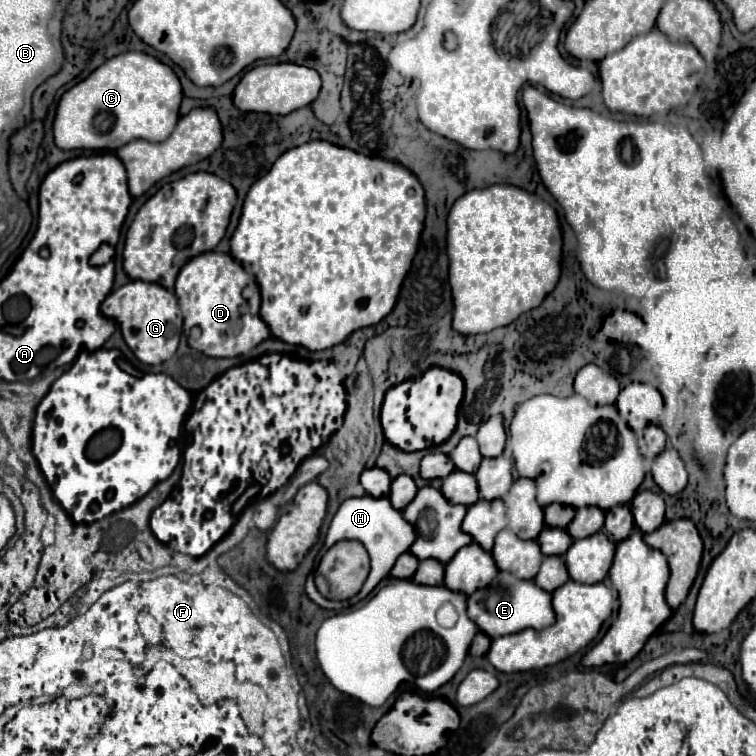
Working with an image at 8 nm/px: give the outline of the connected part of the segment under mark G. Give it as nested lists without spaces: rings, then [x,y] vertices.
[[[132,280],[106,296],[102,312],[120,326],[126,344],[140,362],[162,364],[176,352],[182,332],[182,312],[178,298],[170,290],[152,282]]]

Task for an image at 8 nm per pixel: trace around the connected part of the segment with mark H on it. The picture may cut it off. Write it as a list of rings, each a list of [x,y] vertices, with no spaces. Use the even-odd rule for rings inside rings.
[[[366,494],[362,498],[348,498],[348,500],[342,502],[342,506],[338,508],[338,512],[334,514],[334,518],[330,522],[322,551],[327,552],[332,544],[336,544],[336,540],[360,540],[364,544],[364,548],[368,548],[368,554],[372,556],[372,572],[368,574],[368,580],[364,584],[362,592],[356,594],[352,600],[334,602],[334,600],[328,600],[324,596],[320,596],[320,592],[316,592],[316,586],[312,584],[312,578],[308,578],[306,580],[306,594],[310,596],[310,600],[314,600],[318,606],[322,606],[326,610],[348,610],[356,602],[364,600],[376,588],[376,584],[384,576],[388,576],[396,558],[400,554],[404,554],[414,544],[416,530],[412,528],[412,524],[408,524],[408,520],[404,520],[400,510],[392,508],[392,504],[386,496],[374,498],[374,496]]]

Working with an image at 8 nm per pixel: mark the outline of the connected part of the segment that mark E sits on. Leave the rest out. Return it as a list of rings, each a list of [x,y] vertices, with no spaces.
[[[498,574],[492,584],[468,596],[468,618],[490,638],[522,632],[524,628],[548,628],[552,624],[552,594],[536,588],[534,580],[516,580],[512,574]]]

